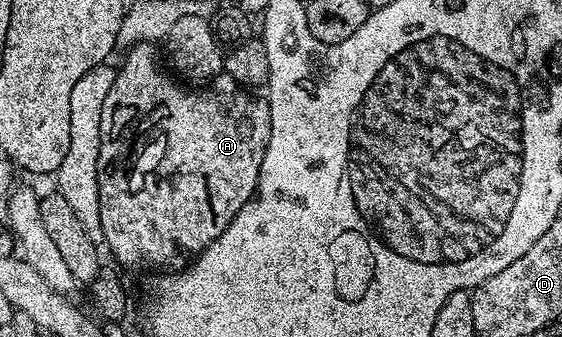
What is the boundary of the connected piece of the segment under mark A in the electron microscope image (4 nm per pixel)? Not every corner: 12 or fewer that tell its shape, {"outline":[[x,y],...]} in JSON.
{"outline":[[116,66],[99,223],[129,269],[181,267],[257,192],[264,96]]}

